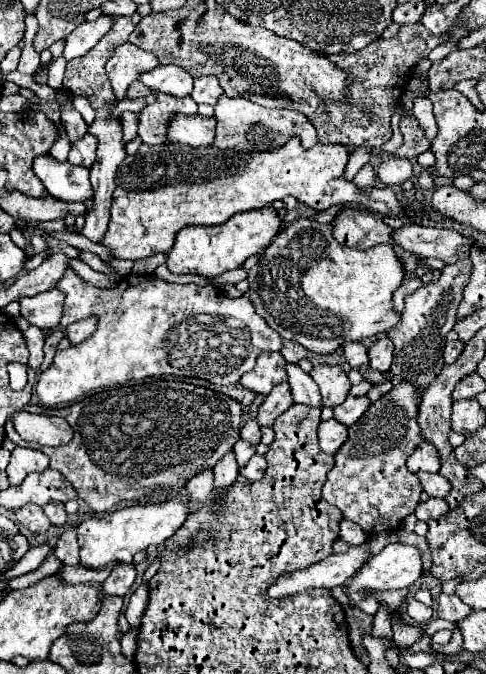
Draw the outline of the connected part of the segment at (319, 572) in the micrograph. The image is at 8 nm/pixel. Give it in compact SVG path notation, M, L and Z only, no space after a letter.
M349 547L343 555L329 555L327 559L309 565L307 569L279 575L271 585L273 599L285 599L289 595L299 595L309 589L335 589L353 577L355 571L367 561L367 547Z

